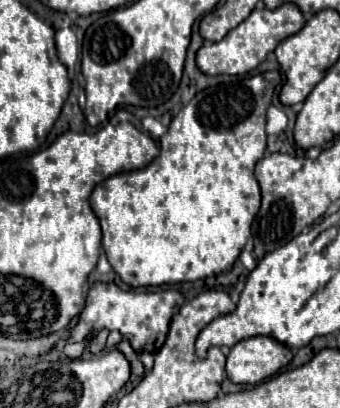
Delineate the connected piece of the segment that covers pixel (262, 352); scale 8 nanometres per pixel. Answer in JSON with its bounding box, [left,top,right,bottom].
[226,336,294,384]

